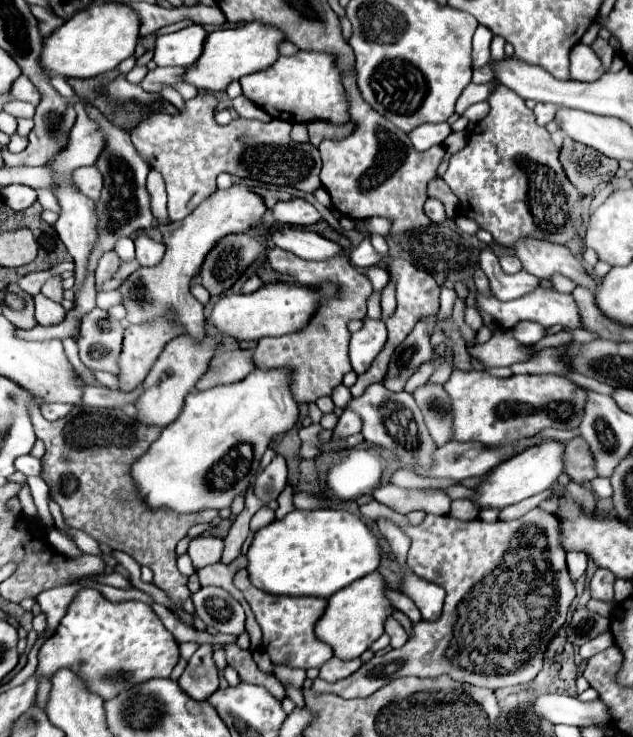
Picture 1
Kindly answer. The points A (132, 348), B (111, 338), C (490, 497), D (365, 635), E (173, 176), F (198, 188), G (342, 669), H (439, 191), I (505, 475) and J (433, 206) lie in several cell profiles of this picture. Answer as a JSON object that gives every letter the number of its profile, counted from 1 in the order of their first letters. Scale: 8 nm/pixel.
{"A":1,"B":2,"C":3,"D":4,"E":5,"F":5,"G":6,"H":7,"I":3,"J":8}

